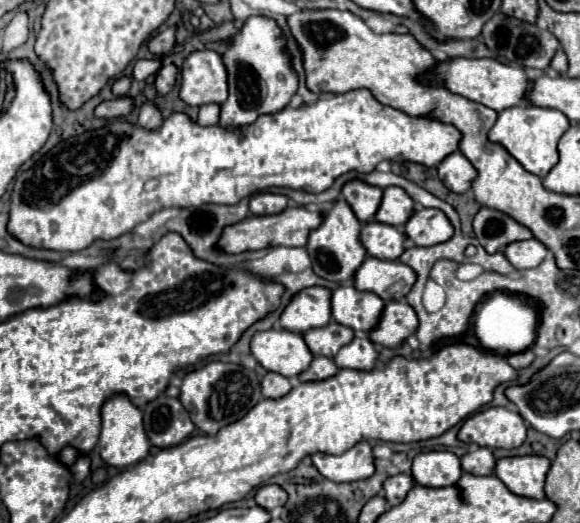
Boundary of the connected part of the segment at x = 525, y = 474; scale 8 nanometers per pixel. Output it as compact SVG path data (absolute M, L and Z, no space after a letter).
M541 455L503 457L495 465L495 475L507 485L507 489L519 497L543 499L543 481L551 467L551 461Z

